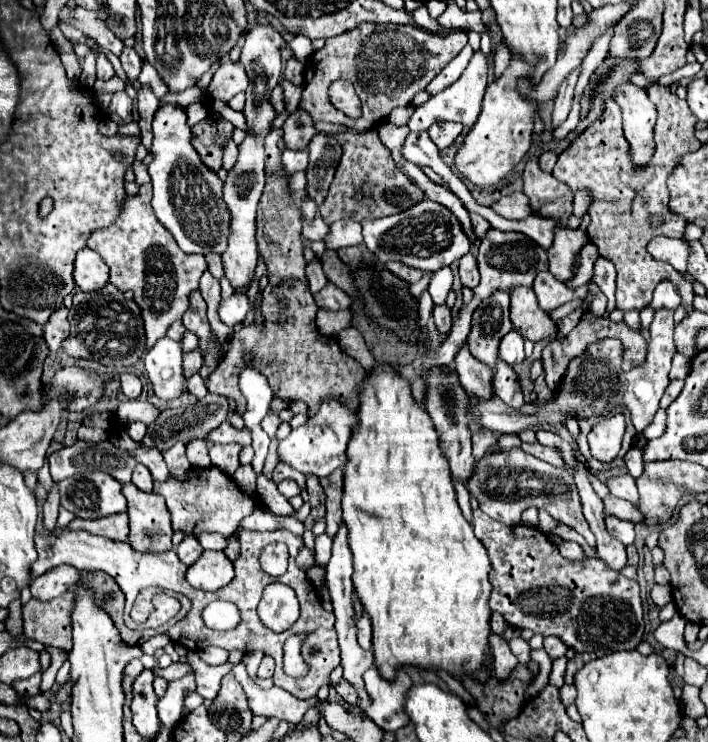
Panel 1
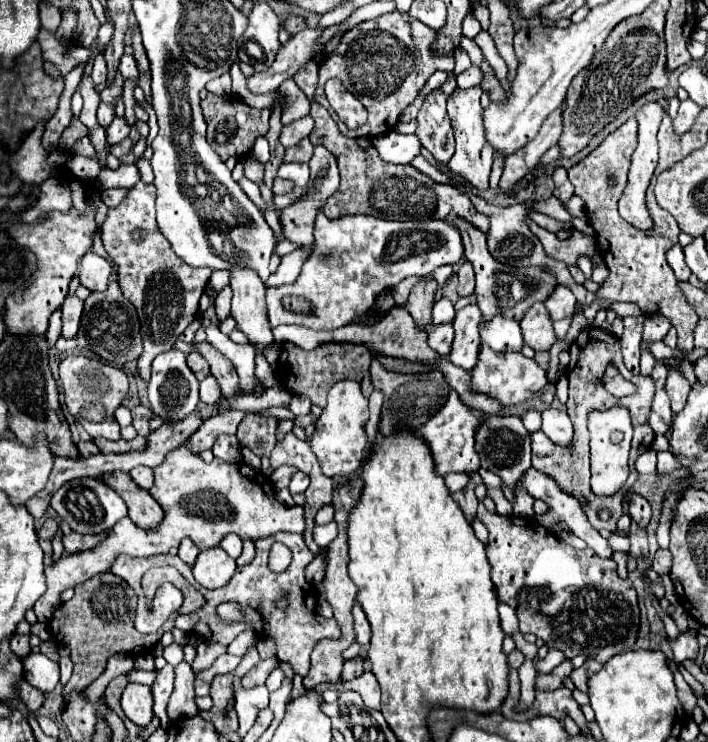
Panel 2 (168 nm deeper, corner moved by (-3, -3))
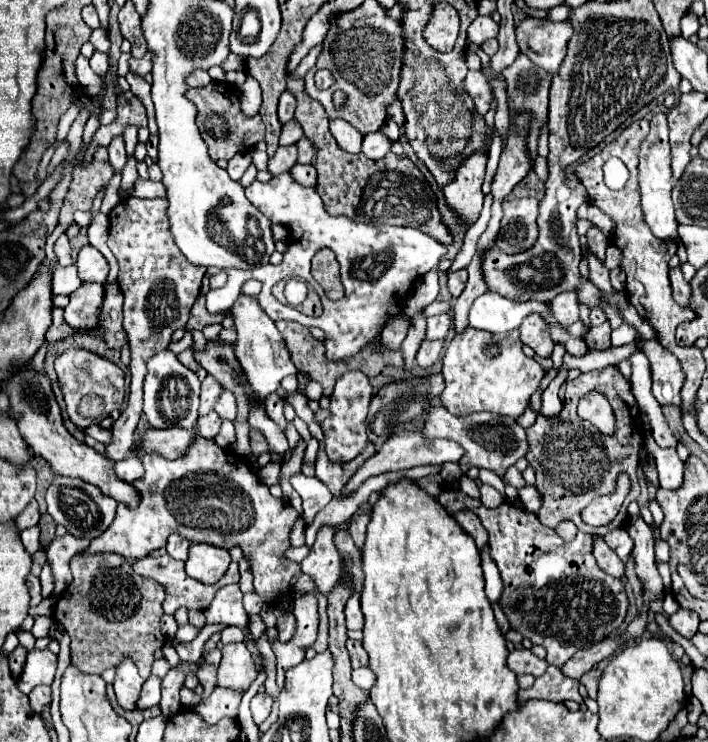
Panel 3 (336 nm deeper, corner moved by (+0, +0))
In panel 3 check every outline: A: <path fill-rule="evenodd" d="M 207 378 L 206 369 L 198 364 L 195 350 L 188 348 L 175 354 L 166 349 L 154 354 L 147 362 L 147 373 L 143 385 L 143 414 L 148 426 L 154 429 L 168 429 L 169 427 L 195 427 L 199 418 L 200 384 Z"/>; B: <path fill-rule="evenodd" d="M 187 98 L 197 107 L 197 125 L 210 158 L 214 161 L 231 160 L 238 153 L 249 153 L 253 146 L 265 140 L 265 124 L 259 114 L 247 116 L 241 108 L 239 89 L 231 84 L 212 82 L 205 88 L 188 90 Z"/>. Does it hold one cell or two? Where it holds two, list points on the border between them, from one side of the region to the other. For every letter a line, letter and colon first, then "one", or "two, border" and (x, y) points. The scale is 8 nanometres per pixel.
A: two, border (177, 355), (189, 369), (201, 380)
B: one

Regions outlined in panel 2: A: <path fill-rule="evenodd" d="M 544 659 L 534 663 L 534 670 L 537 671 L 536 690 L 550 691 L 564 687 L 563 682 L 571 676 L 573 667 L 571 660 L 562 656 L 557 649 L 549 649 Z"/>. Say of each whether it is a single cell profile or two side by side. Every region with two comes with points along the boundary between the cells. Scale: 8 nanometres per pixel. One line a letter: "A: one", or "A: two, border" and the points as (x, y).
A: two, border (565, 658), (550, 672), (538, 674)

